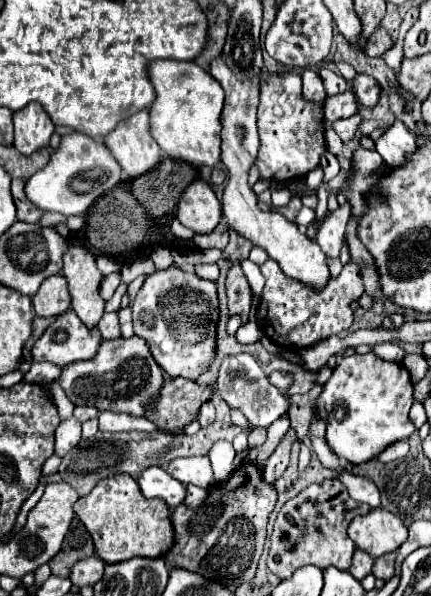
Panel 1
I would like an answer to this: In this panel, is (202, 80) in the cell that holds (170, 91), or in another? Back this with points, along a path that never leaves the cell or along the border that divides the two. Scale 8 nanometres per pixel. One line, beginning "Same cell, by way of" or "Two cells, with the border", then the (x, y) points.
Same cell, by way of (186, 84)

